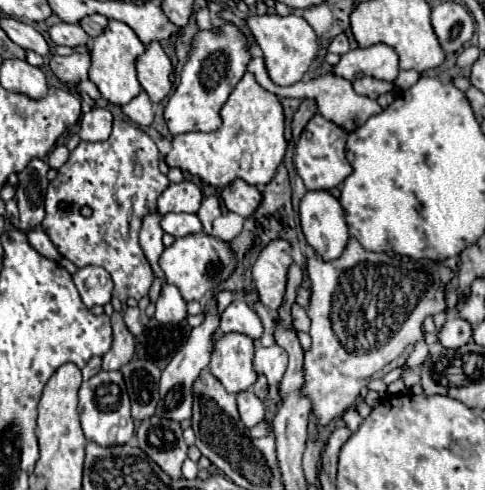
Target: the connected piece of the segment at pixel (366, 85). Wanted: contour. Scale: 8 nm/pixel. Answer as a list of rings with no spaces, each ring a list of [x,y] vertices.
[[[373,77],[355,79],[355,81],[353,81],[353,87],[355,87],[355,91],[357,91],[359,95],[367,95],[367,97],[371,97],[371,99],[377,99],[379,95],[383,95],[383,93],[395,89],[393,83],[379,81],[379,79],[373,79]]]

